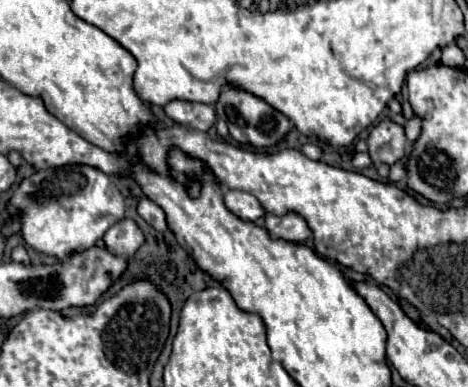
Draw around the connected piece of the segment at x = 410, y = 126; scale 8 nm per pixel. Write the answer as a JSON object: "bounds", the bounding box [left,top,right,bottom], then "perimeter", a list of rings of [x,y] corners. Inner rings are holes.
{"bounds":[405,117,421,143],"perimeter":[[[411,117],[409,121],[407,121],[407,125],[405,125],[405,131],[407,131],[407,139],[409,139],[409,143],[413,143],[413,141],[417,141],[417,137],[421,135],[421,119],[419,117]]]}

